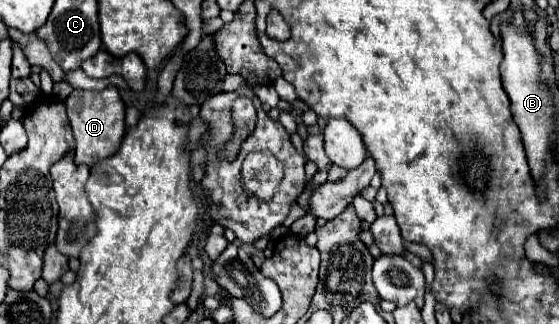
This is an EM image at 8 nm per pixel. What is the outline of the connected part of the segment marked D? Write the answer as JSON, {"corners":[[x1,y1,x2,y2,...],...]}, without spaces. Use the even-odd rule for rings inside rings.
{"corners":[[108,87,104,91,80,91,74,89,66,99,66,111,70,119,70,127,76,141,76,163,92,167,96,161,114,155,124,139,124,103,116,91,116,87]]}

